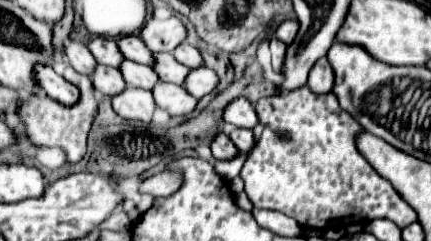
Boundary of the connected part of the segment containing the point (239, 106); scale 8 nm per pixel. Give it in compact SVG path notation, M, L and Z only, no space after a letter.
M235 99L225 109L225 123L233 127L253 129L259 123L259 117L257 117L255 107L247 99Z

